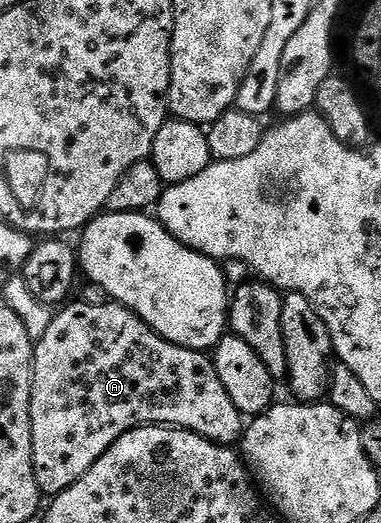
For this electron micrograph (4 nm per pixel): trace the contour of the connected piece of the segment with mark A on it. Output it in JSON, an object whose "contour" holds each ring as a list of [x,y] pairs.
{"contour":[[[113,300],[101,301],[71,301],[63,305],[55,313],[52,324],[48,324],[48,332],[34,342],[34,369],[30,375],[32,456],[36,484],[46,496],[64,492],[76,484],[120,436],[138,426],[191,430],[201,438],[229,447],[233,447],[244,433],[244,416],[236,404],[228,400],[213,357],[200,350],[172,344],[126,306]]]}

